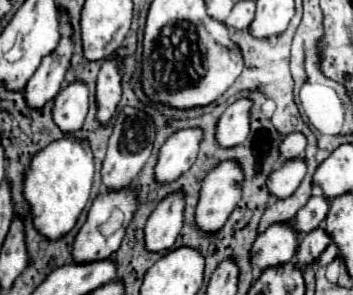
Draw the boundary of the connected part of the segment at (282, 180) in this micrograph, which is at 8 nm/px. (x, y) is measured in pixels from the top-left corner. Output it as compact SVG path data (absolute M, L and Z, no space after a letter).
M286 159L286 161L282 161L280 167L270 173L270 179L268 179L270 193L276 195L278 199L290 197L298 189L304 175L306 175L306 159Z

